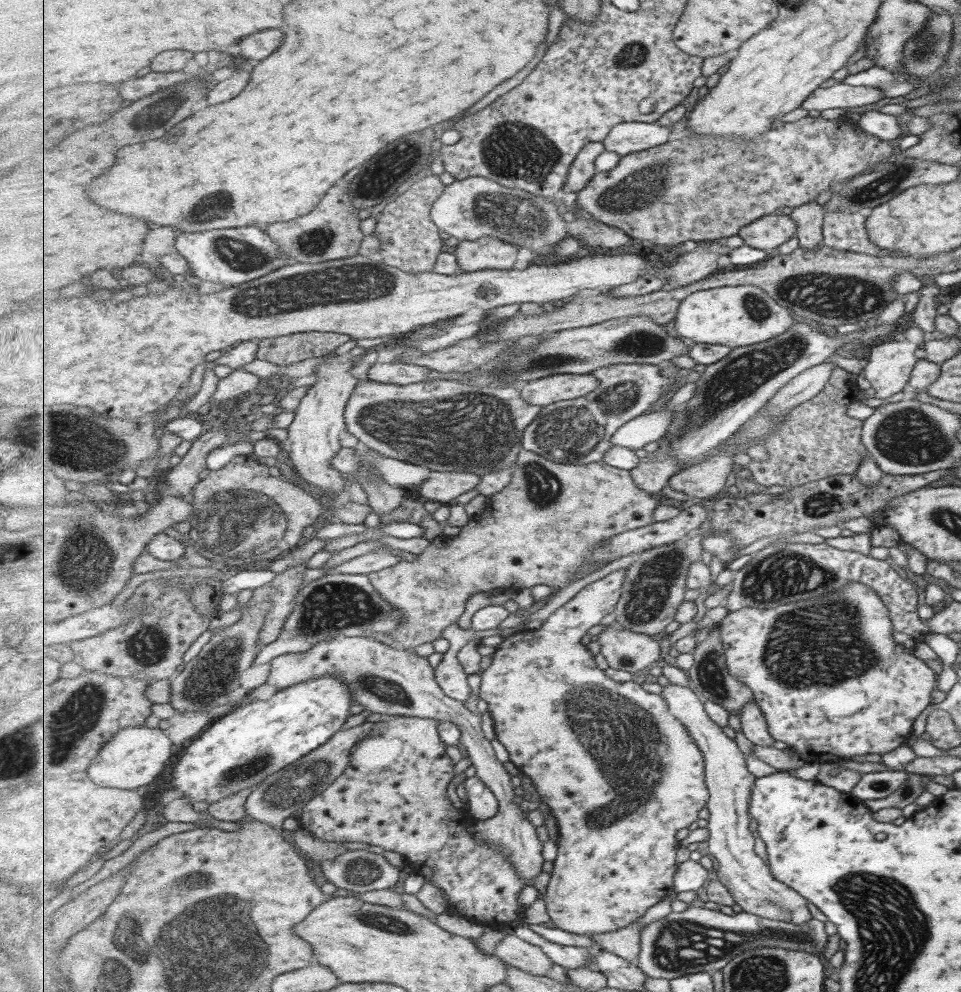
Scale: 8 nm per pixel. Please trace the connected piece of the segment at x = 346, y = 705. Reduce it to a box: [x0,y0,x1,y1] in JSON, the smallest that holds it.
[168,674,358,805]

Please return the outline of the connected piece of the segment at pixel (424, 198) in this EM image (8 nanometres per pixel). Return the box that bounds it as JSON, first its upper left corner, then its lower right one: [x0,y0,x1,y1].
[375,175,447,272]

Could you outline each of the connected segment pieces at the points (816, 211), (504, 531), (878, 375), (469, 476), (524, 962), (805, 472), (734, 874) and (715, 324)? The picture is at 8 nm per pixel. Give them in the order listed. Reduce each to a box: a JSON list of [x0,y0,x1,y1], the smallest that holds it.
[[791,201,824,251],[369,450,660,650],[862,326,927,398],[420,471,483,504],[496,933,556,976],[748,368,871,486],[663,683,810,924],[675,286,796,349]]

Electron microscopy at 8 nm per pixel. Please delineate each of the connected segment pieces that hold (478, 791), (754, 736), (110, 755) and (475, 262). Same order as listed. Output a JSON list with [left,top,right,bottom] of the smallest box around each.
[[465,775,501,823],[740,700,776,747],[84,727,176,791],[456,237,520,273]]

